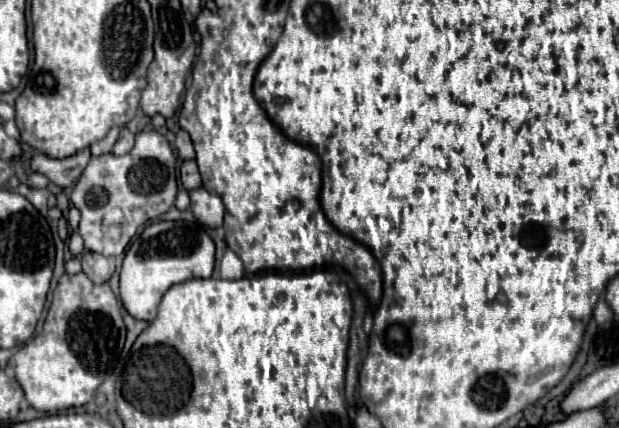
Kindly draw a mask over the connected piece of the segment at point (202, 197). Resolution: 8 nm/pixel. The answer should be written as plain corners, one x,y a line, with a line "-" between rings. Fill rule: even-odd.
196,188
190,192
190,200
192,200
190,210
196,216
196,220
200,220
208,228
222,226
222,220
224,220
222,198
218,198
216,194
210,194
204,188

